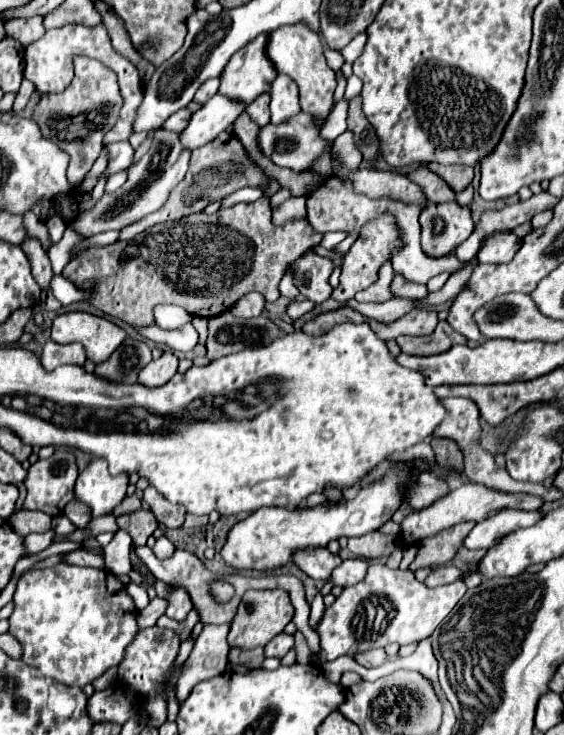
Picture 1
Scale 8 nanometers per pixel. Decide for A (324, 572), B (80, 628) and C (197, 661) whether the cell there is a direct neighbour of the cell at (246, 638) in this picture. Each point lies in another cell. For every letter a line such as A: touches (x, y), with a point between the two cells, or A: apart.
A: apart
B: apart
C: touches (227, 635)

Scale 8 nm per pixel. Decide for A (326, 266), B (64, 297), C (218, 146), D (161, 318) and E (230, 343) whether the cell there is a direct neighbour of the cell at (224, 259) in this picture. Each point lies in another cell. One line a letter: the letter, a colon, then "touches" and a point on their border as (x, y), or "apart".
A: touches (301, 255)
B: touches (76, 286)
C: touches (161, 222)
D: touches (173, 304)
E: touches (219, 313)

